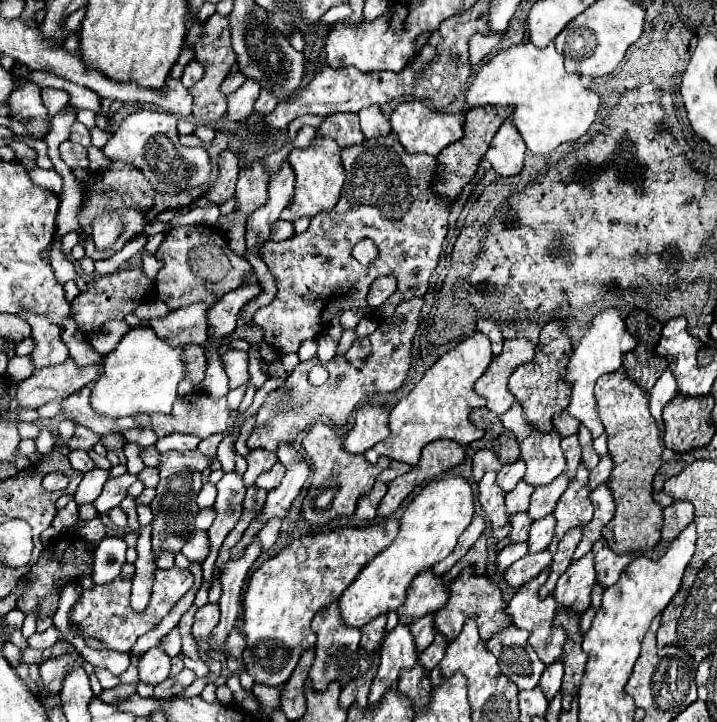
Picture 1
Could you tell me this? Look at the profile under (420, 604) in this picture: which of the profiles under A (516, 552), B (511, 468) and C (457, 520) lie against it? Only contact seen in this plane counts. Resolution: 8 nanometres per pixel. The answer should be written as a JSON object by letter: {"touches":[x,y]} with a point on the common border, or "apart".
{"A":"apart","B":"apart","C":{"touches":[409,586]}}

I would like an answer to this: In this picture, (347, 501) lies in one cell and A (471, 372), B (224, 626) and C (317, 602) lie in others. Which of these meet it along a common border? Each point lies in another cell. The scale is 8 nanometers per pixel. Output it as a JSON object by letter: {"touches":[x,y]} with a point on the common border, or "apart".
{"A":{"touches":[377,458]},"B":"apart","C":{"touches":[320,529]}}

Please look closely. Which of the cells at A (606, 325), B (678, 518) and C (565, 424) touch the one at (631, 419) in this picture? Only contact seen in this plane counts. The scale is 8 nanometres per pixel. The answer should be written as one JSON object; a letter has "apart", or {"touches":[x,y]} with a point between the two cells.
{"A":{"touches":[595,396]},"B":{"touches":[661,532]},"C":"apart"}

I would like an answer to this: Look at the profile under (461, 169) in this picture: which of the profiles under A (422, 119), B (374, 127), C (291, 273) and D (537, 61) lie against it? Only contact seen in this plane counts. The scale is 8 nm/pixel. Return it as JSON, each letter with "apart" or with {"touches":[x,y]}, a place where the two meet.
{"A":{"touches":[458,139]},"B":"apart","C":{"touches":[434,183]},"D":{"touches":[495,105]}}

